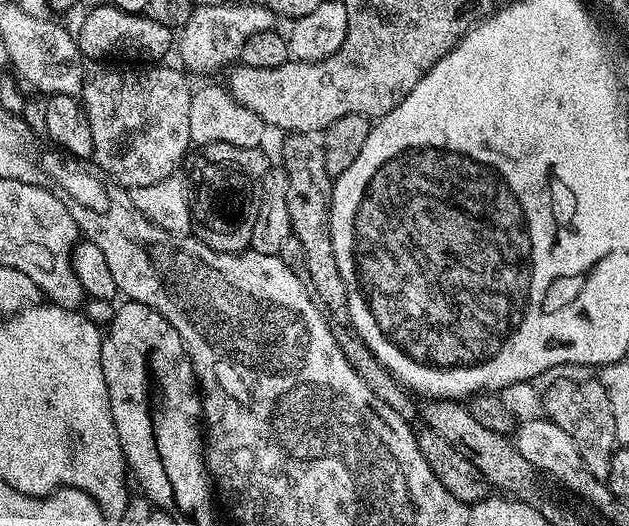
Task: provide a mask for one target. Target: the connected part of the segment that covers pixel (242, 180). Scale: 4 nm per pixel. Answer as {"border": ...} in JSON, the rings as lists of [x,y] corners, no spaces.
{"border":[[[225,143],[202,145],[196,150],[197,158],[188,162],[192,232],[207,247],[220,253],[243,253],[252,246],[261,180],[271,169],[263,150]]]}

